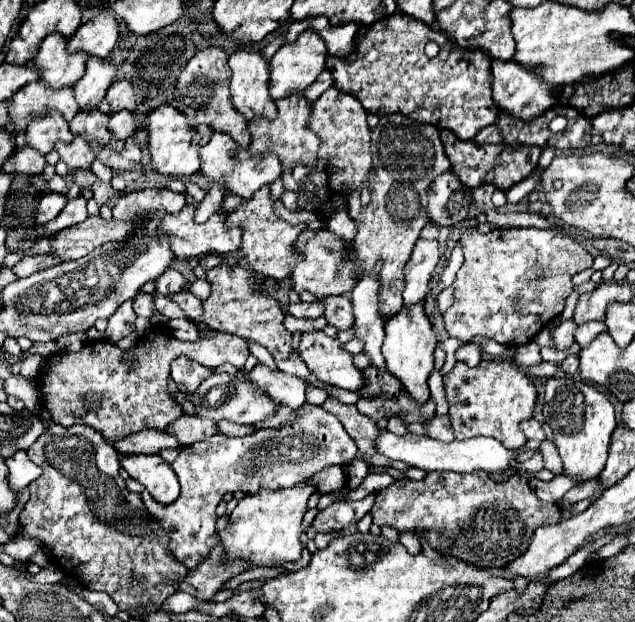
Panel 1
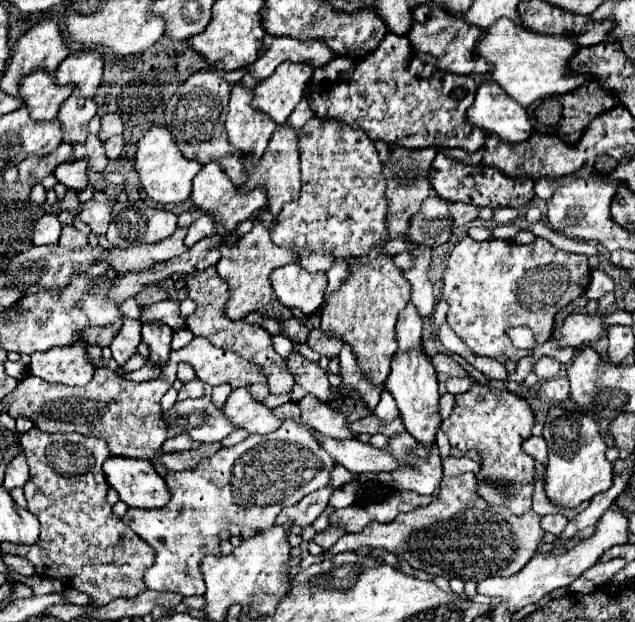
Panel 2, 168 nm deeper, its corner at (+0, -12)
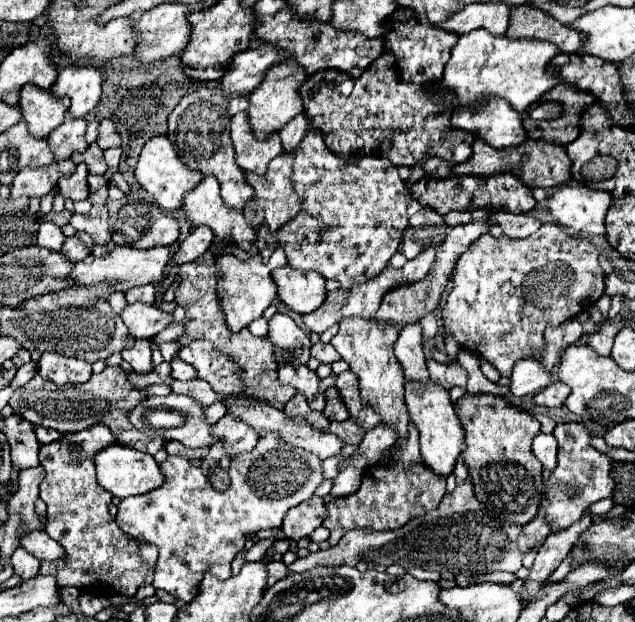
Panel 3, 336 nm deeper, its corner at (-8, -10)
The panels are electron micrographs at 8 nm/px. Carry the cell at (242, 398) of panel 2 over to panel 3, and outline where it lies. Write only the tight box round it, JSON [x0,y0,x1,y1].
[212,414,260,458]

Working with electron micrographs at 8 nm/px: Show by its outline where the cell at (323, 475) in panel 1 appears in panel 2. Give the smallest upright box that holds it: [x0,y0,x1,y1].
[276,488,334,528]

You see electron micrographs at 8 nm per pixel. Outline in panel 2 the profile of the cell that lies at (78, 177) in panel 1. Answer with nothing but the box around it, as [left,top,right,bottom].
[54,192,80,214]

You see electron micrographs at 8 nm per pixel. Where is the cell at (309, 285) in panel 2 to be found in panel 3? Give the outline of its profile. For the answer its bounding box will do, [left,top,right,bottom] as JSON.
[272,266,326,314]

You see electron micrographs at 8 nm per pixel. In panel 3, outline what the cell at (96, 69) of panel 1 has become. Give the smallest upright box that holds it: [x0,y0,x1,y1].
[48,112,88,160]

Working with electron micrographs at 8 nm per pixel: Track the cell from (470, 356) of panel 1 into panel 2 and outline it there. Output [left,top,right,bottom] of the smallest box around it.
[430,354,468,382]

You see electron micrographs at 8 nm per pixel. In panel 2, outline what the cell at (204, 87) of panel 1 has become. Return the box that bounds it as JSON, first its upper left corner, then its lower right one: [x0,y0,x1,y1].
[164,72,246,188]

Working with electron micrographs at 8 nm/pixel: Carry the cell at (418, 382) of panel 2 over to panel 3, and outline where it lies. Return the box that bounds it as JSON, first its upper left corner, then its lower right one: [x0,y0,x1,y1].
[404,382,464,476]

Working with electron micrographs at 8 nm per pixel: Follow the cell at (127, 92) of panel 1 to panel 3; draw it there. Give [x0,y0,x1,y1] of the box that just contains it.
[96,120,120,150]

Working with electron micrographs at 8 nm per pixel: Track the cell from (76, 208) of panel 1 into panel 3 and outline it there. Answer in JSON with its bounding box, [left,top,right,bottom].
[62,236,90,262]

